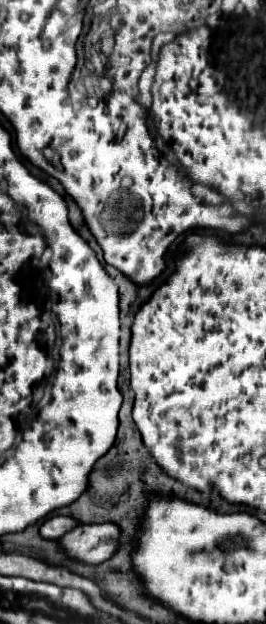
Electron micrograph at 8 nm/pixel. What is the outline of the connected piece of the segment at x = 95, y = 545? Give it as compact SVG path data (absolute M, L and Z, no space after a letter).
M80 524L60 538L62 548L76 560L88 564L102 564L110 560L120 548L120 526L106 524Z

